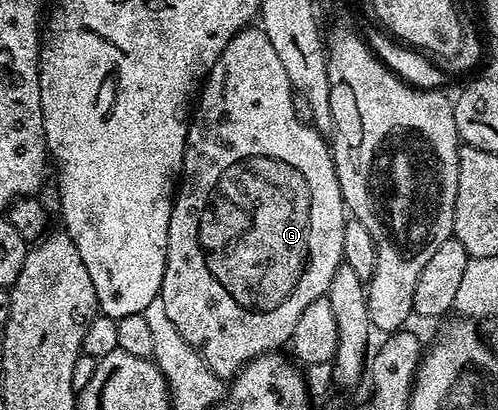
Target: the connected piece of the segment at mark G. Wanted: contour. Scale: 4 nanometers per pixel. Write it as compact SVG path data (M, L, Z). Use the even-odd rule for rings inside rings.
M251 25L236 33L236 37L232 37L232 41L224 45L216 65L212 65L201 84L200 94L192 111L190 132L186 134L186 152L180 172L180 186L174 197L174 208L168 225L168 253L160 296L164 299L169 320L179 330L181 337L184 337L184 341L198 351L212 373L225 381L233 380L234 376L256 357L266 355L270 351L278 351L282 346L285 348L292 337L292 329L296 329L296 321L300 321L300 313L304 313L304 309L308 309L312 301L327 294L338 267L344 263L342 250L348 208L342 199L332 147L327 140L326 143L322 140L325 139L323 132L305 118L302 120L298 116L294 103L296 104L294 88L288 81L288 73L284 73L284 64L276 54L276 49L272 49L272 41L268 41L261 26Z

